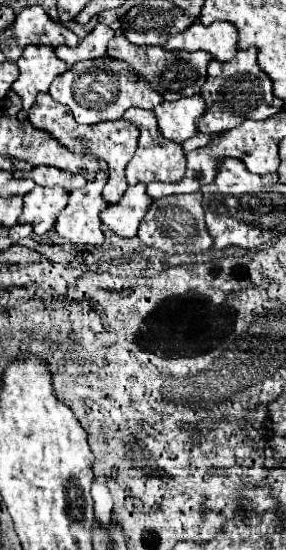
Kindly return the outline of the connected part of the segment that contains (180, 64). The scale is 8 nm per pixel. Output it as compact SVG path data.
M116 35L108 49L108 57L132 65L138 81L148 81L166 101L176 101L180 97L198 95L206 81L206 65L212 61L212 55L206 51L166 51L164 47L144 47L132 45L126 37Z

